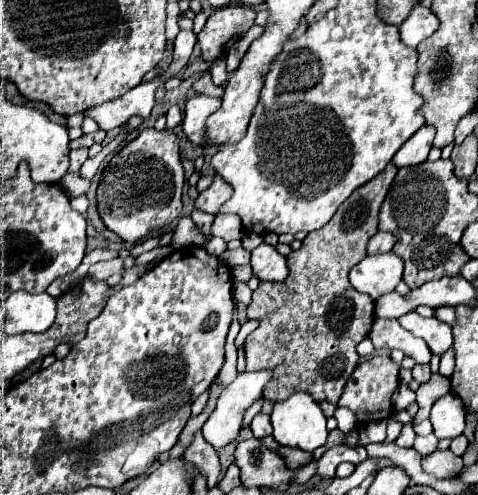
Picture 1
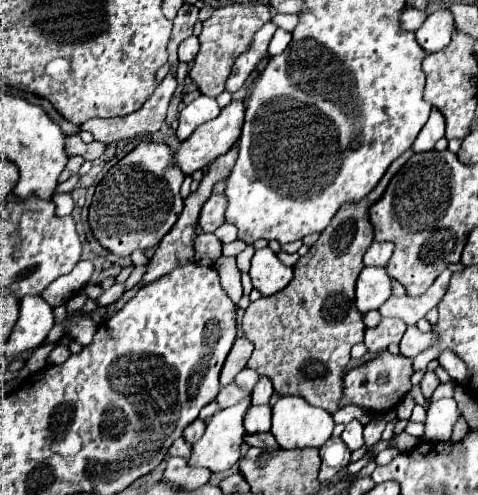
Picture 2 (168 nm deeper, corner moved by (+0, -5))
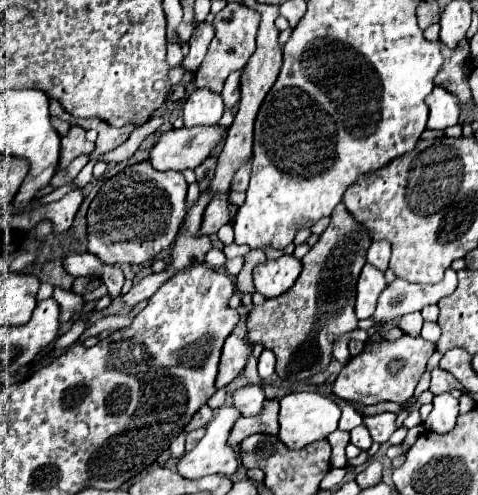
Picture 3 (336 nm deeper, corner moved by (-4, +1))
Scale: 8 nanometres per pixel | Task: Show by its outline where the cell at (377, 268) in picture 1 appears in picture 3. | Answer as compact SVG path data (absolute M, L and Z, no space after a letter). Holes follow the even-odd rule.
M371 264L363 266L363 272L357 282L357 304L355 304L355 314L359 320L373 316L375 304L379 294L385 290L385 274Z

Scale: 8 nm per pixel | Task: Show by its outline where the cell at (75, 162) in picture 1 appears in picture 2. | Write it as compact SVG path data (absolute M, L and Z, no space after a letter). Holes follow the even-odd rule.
M71 156L71 158L69 158L69 162L67 162L67 166L65 166L65 170L61 172L59 182L65 182L65 180L69 180L73 174L77 174L83 162L85 162L85 160L83 160L81 156Z

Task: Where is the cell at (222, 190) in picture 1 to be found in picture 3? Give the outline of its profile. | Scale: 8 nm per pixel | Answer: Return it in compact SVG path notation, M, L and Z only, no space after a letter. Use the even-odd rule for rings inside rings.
M213 198L203 214L203 224L201 224L201 234L215 234L223 224L231 222L231 212L229 212L229 202L223 198Z

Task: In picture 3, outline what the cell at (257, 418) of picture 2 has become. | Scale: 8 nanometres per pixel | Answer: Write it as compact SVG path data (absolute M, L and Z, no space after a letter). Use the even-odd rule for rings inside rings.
M247 384L243 388L239 388L233 394L233 404L241 410L243 416L257 416L263 412L263 404L265 404L265 394L259 386L255 384Z

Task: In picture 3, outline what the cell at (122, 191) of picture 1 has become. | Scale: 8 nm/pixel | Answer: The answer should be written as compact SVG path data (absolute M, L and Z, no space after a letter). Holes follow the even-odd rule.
M149 160L137 162L123 172L109 178L97 196L93 198L89 212L87 212L87 230L89 230L89 246L87 250L95 254L103 264L115 264L115 262L129 262L129 264L141 264L153 260L159 252L167 250L171 242L175 240L179 226L187 214L187 182L181 172L169 170L159 172L151 166Z

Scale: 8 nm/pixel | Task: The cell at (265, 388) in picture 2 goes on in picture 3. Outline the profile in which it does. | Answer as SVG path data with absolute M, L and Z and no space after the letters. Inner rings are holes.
M263 350L261 358L259 358L257 368L259 368L259 376L261 376L263 380L271 378L271 376L273 376L273 372L275 372L275 356L273 356L273 352Z

